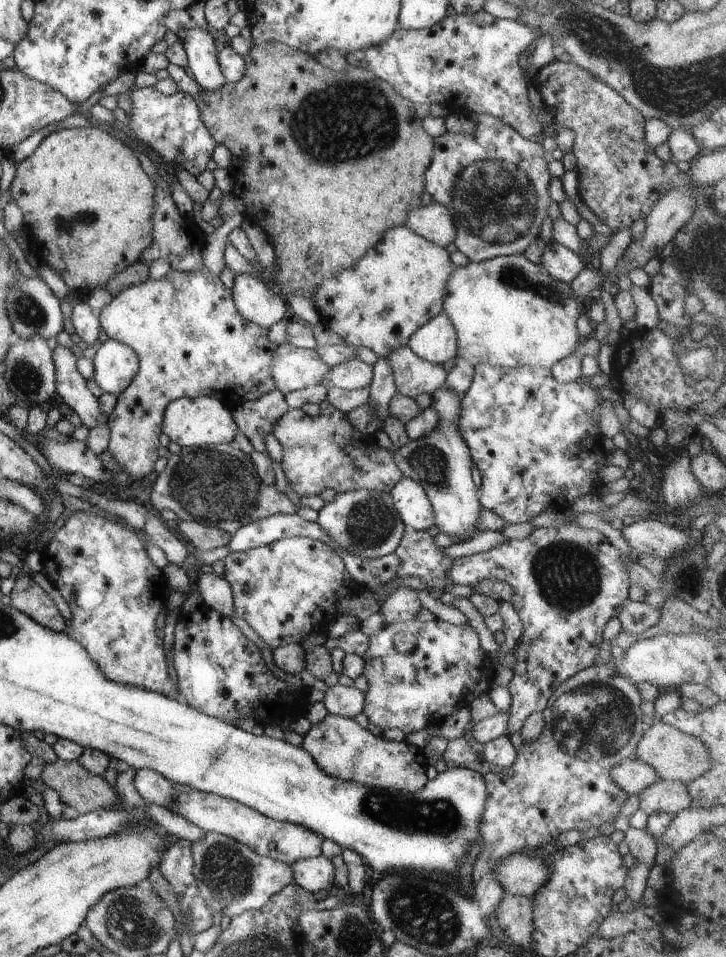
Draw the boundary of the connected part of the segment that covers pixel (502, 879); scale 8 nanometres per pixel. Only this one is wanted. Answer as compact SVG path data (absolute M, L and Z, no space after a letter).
M512 853L501 858L493 868L497 884L508 895L532 897L550 878L550 869L542 857L530 858Z

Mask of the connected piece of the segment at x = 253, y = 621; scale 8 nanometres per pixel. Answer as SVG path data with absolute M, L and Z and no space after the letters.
M288 537L247 551L232 552L224 560L223 577L233 590L235 614L243 618L264 642L272 648L300 644L302 636L312 632L328 632L328 626L339 613L336 602L357 593L357 584L345 567L343 558L324 543L306 537Z

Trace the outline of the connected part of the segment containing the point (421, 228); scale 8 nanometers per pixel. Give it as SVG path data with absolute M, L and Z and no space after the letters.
M432 202L429 206L421 206L409 212L408 222L406 223L412 232L418 233L426 240L433 242L441 247L446 247L450 242L456 240L456 226L454 225L454 218L448 207L443 204Z

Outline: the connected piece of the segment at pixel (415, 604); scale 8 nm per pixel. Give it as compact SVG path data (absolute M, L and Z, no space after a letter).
M400 586L393 590L379 609L383 623L386 625L394 623L407 623L414 621L418 612L422 610L422 603L416 589Z

